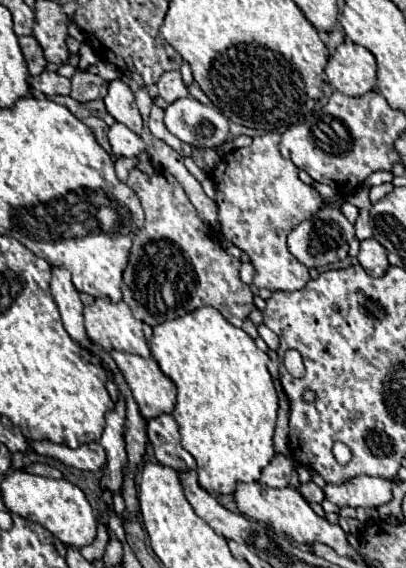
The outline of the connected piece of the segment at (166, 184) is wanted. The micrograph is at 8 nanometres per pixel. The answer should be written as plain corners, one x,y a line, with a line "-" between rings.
138,169
130,171
126,185
140,197
146,215
144,227
134,237
122,285
124,301
134,317
156,327
158,323
208,305
218,309
234,327
242,327
254,303
250,287
240,281
240,261
230,257
224,247
208,235
210,227
198,219
182,185
166,171
146,175

